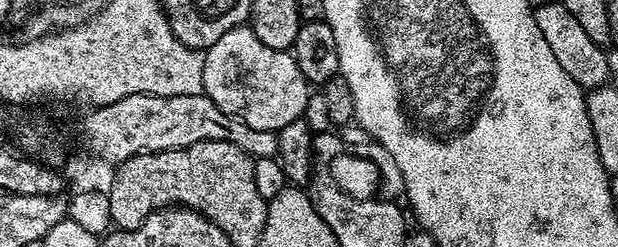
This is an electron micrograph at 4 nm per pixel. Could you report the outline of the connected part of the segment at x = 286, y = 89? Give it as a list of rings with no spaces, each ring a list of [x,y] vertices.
[[[244,23],[225,31],[225,35],[221,35],[221,39],[217,39],[217,43],[210,45],[203,53],[203,93],[213,103],[217,103],[217,107],[221,107],[225,115],[233,115],[241,119],[241,123],[249,123],[253,131],[278,134],[281,127],[302,118],[305,103],[311,97],[312,90],[288,50],[265,47],[265,43],[261,43],[261,39],[257,39],[257,35],[251,30],[250,24]]]

